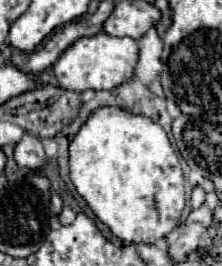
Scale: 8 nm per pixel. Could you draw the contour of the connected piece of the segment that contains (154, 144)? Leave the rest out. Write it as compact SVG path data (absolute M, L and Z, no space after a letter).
M100 107L70 143L70 179L94 215L122 243L154 243L178 223L186 203L184 177L166 131L148 117Z

